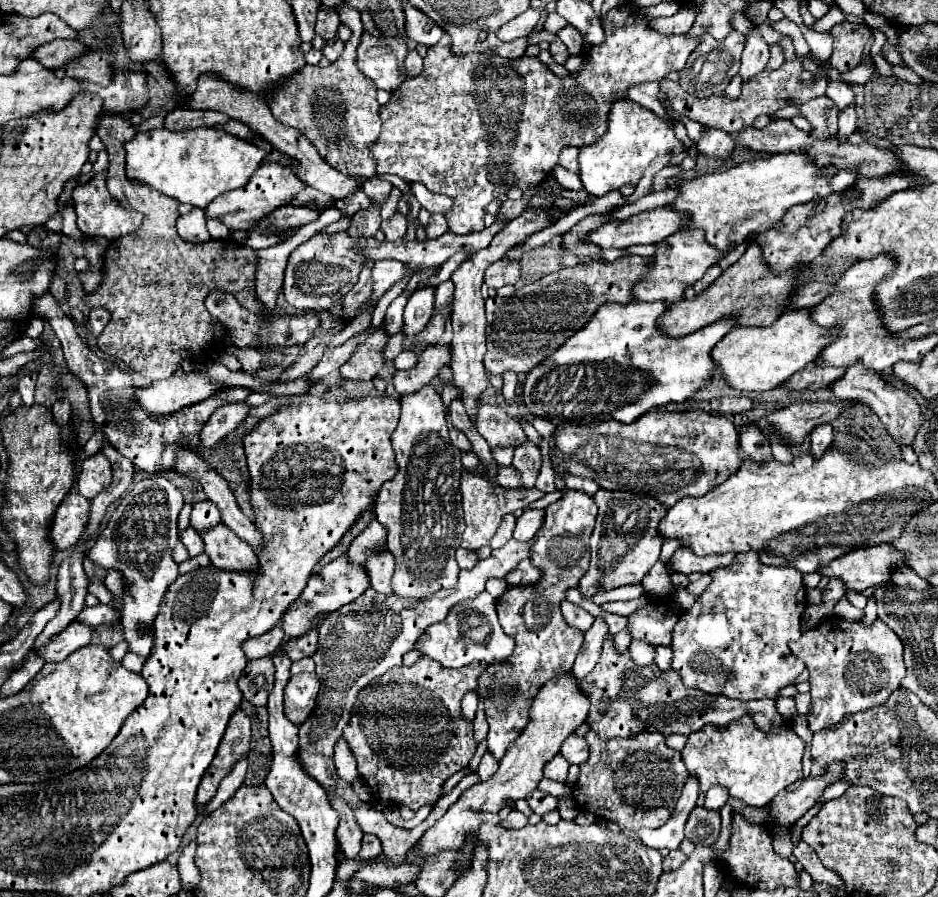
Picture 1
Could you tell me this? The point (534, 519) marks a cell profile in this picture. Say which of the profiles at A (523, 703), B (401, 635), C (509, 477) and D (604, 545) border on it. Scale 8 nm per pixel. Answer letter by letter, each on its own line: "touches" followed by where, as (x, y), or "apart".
A: touches (541, 525)
B: touches (522, 541)
C: apart
D: apart

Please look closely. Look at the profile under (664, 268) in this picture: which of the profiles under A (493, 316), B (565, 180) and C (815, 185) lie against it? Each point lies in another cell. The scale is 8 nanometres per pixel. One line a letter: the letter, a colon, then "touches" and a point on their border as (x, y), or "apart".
A: touches (638, 279)
B: apart
C: touches (705, 239)

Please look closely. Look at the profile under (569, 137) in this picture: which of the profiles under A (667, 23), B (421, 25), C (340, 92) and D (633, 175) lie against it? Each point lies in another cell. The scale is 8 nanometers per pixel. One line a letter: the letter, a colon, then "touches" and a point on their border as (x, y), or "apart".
A: touches (661, 33)
B: touches (436, 42)
C: touches (377, 141)
D: touches (606, 124)

